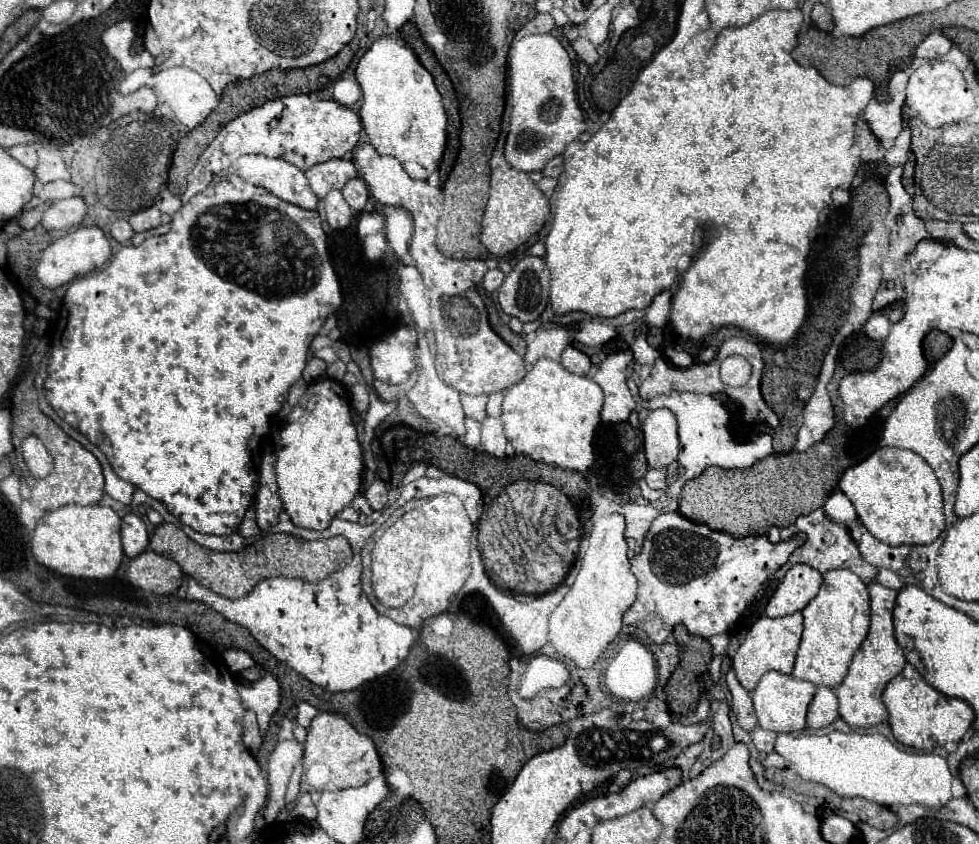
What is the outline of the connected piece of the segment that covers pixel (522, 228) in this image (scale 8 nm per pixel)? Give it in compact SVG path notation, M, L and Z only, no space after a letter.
M496 155L490 161L492 175L490 175L490 199L482 219L482 245L496 257L506 257L538 233L544 223L550 219L550 201L538 189L538 185L528 177L528 173L514 169L504 159Z

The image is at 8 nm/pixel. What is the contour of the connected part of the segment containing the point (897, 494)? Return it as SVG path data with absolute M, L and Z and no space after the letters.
M884 427L878 449L866 461L844 471L840 489L854 503L864 527L886 545L932 543L946 527L942 491L932 467L914 451L886 445Z

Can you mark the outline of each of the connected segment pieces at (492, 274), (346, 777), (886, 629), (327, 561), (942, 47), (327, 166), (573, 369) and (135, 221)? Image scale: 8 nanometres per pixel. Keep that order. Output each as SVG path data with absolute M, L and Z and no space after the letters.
M490 269L484 275L484 289L488 293L494 293L502 285L502 281L504 281L504 273L500 269Z
M320 713L308 727L304 741L304 783L318 791L340 791L348 787L360 787L372 777L382 773L382 763L374 741L358 733L344 717L334 713Z
M870 583L868 589L870 589L870 607L872 607L870 633L856 651L846 679L834 687L834 693L840 699L840 717L852 727L872 727L888 719L888 711L882 703L884 687L892 677L896 677L906 667L904 651L896 643L894 627L892 627L892 609L898 593L880 583Z
M160 523L154 528L150 546L156 553L178 561L182 571L194 577L206 589L231 599L250 593L254 585L266 577L298 577L312 583L322 581L330 573L348 565L352 557L352 549L344 537L306 541L288 533L270 533L240 551L212 551L192 541L180 527L172 523Z
M936 31L936 33L930 33L916 47L916 57L920 57L920 59L938 59L938 57L946 55L950 49L952 49L952 41Z
M332 159L320 165L314 165L306 171L306 177L312 185L312 191L318 197L326 197L332 189L342 189L350 179L358 175L356 167L348 159Z
M568 345L562 353L562 367L570 373L578 373L578 375L586 375L590 371L590 357L584 355L582 351L578 351L576 347Z
M152 205L152 207L148 207L148 209L144 209L144 211L136 213L136 215L132 215L130 217L130 225L132 225L132 229L136 233L158 227L160 225L160 209L156 205Z

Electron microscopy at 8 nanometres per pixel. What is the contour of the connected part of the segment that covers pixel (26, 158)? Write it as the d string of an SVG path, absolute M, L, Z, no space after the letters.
M16 145L16 147L10 147L8 153L10 153L16 161L20 161L24 167L28 167L30 170L36 167L38 157L36 157L36 147L34 147L34 145Z

